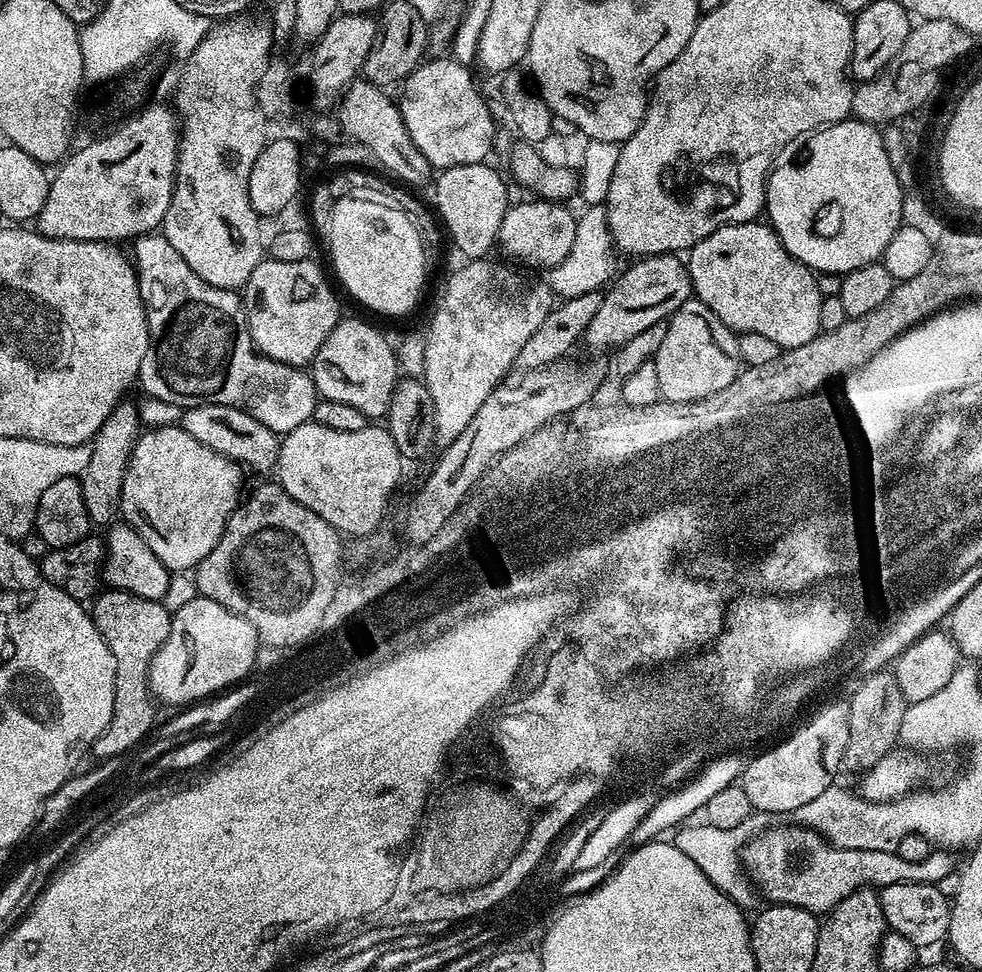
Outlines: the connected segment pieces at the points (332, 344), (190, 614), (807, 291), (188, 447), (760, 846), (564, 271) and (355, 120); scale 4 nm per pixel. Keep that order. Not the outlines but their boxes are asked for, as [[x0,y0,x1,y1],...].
[[310,318,398,418],[148,595,257,704],[686,223,821,350],[119,426,242,572],[742,824,953,914],[547,206,617,300],[338,78,430,185]]

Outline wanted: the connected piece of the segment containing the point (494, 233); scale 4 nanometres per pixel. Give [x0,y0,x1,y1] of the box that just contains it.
[436,162,510,258]

